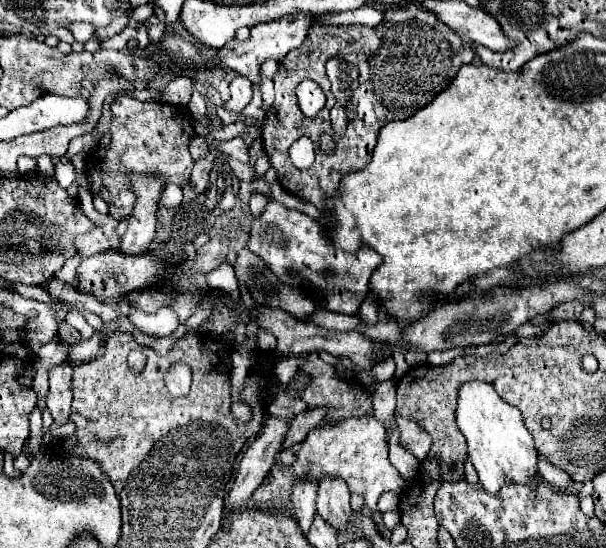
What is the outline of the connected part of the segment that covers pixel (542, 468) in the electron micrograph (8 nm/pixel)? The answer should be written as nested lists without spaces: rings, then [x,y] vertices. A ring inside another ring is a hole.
[[[539,454],[539,460],[537,460],[537,470],[539,470],[539,474],[541,474],[541,478],[545,480],[545,482],[549,482],[555,490],[567,490],[567,484],[569,484],[569,474],[567,472],[563,472],[561,468],[557,468],[557,466],[553,466],[545,456],[541,456]]]

